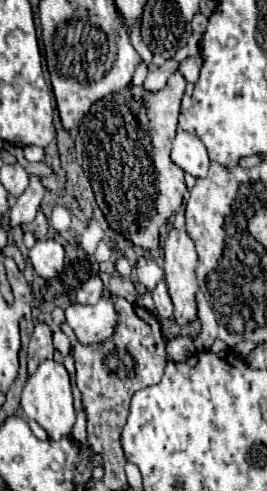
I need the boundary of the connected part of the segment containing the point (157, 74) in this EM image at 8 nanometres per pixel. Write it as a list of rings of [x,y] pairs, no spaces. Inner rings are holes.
[[[167,60],[163,66],[159,66],[157,70],[149,72],[149,76],[145,78],[143,88],[149,90],[149,92],[157,92],[157,90],[161,90],[161,88],[167,84],[167,78],[177,70],[177,66],[179,66],[179,64],[177,64],[175,60]]]

